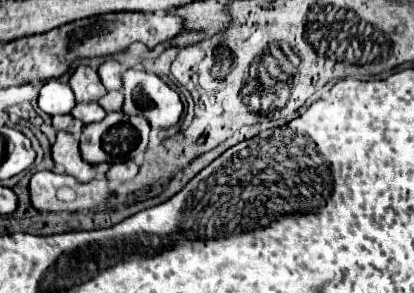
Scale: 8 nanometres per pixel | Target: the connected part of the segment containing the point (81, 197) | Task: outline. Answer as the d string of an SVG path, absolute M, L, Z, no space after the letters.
M43 170L35 172L29 180L29 198L35 210L95 210L109 206L107 196L105 178L81 184L73 176Z

